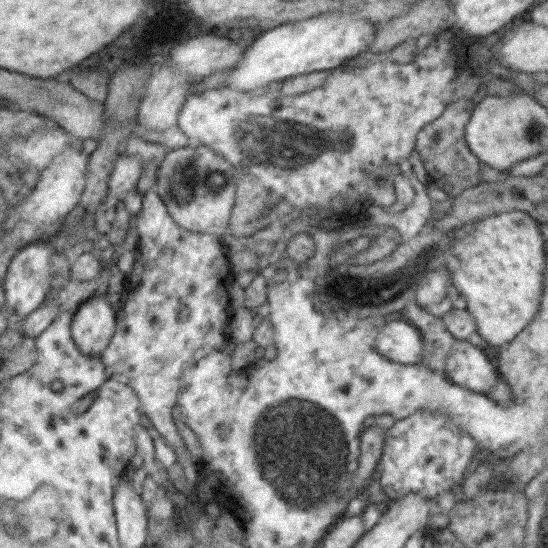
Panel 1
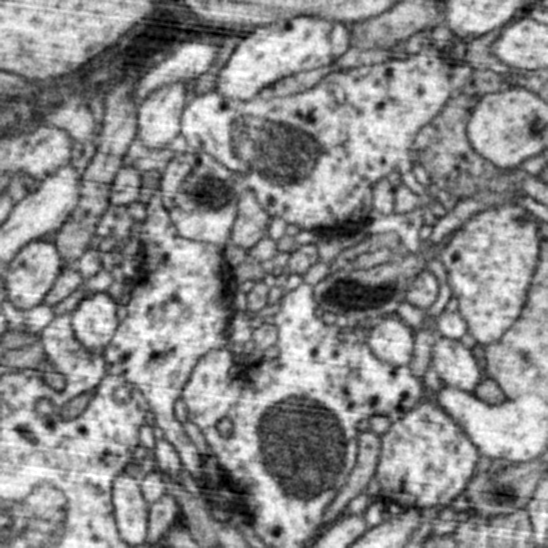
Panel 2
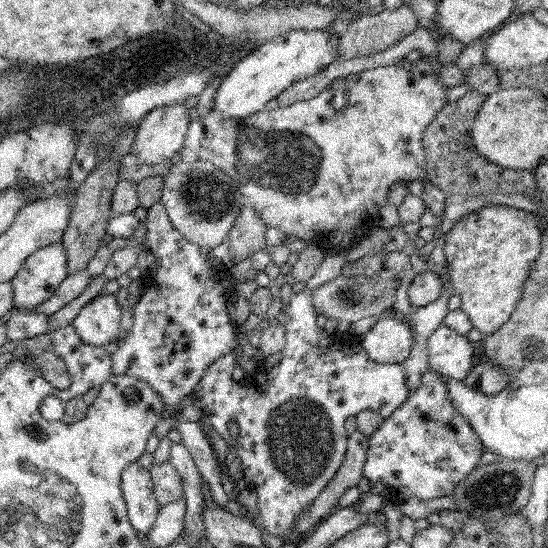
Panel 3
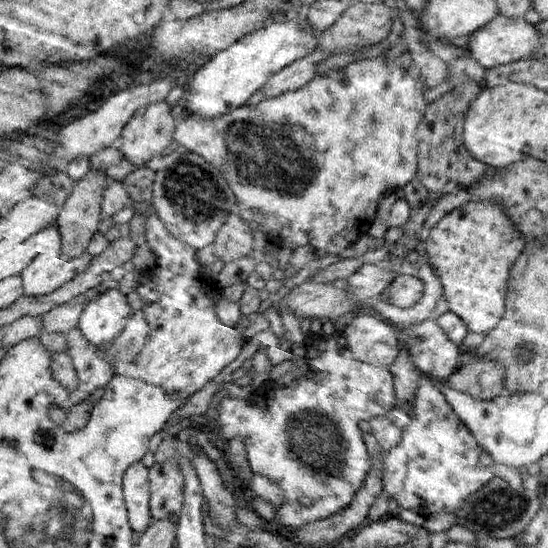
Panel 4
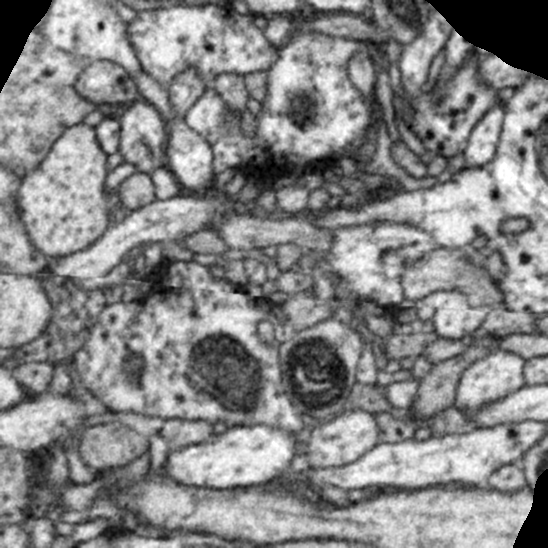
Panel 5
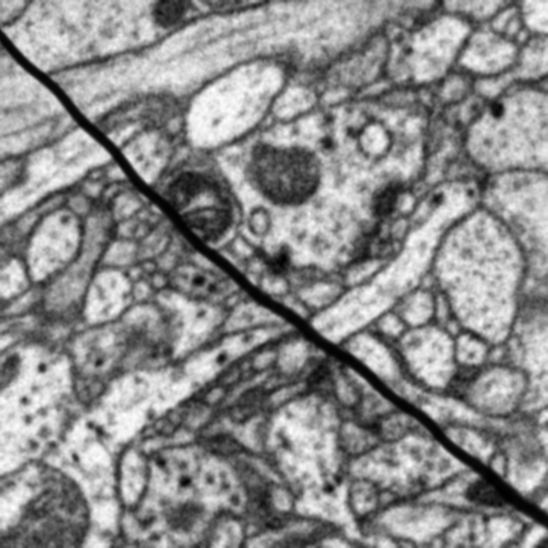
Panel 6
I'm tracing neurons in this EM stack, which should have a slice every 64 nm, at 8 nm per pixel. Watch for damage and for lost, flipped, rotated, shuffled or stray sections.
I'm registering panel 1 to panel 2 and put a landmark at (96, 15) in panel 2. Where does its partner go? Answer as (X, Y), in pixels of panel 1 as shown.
(96, 14)

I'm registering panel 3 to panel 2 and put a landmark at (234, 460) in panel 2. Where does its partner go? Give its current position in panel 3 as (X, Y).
(239, 454)

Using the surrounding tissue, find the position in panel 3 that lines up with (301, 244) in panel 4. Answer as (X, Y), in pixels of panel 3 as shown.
(314, 243)

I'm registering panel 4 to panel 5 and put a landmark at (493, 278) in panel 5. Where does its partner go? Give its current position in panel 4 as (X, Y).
(70, 362)

